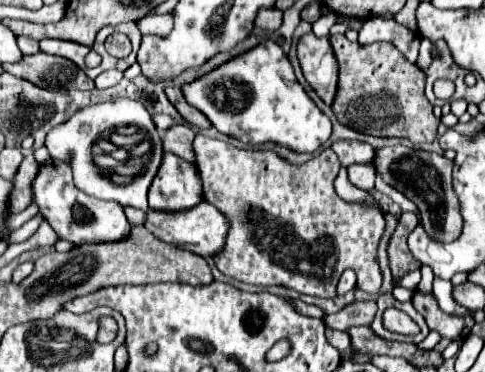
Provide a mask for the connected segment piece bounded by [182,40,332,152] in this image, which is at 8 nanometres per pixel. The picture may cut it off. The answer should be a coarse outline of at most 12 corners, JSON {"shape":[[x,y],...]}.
{"shape":[[272,40],[182,84],[220,134],[314,152],[332,132]]}

